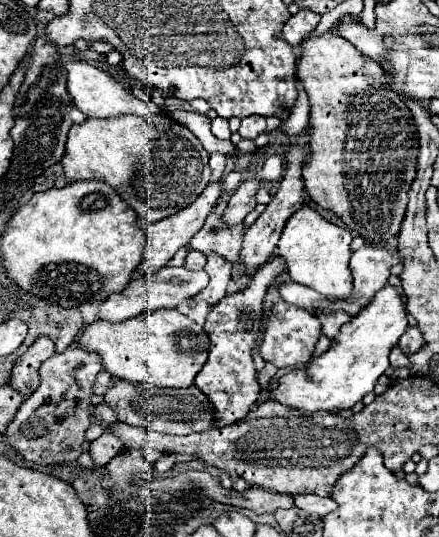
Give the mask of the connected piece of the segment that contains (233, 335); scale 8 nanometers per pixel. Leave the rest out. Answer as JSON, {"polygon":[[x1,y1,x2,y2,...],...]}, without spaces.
{"polygon":[[273,256,273,260,265,262,261,270,255,274,249,290,243,290,241,294,227,294,217,306,211,308,207,322,205,322,205,332,211,338,211,350,209,350,209,360,201,368,201,372,195,378,195,386,211,400,215,408,215,424,213,426,229,426,233,422,243,420,251,404,257,402,259,398,259,384,257,384,257,370,253,364,251,350,255,348,257,334,261,334,261,314,263,314,263,298,267,294,267,286,271,280,279,276,279,272,285,268,283,258]]}

